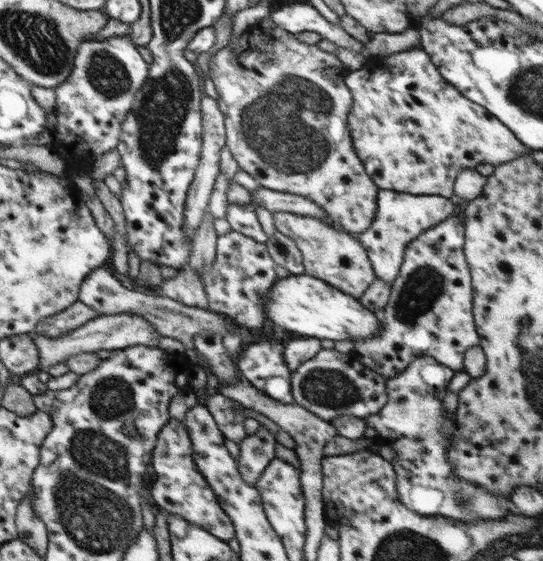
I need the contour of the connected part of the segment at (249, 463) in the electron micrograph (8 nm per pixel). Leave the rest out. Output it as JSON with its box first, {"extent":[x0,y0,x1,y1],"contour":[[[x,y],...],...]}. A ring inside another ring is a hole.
{"extent":[238,425,276,485],"contour":[[[264,425],[239,441],[238,469],[249,485],[256,484],[263,470],[275,458],[276,440]]]}

